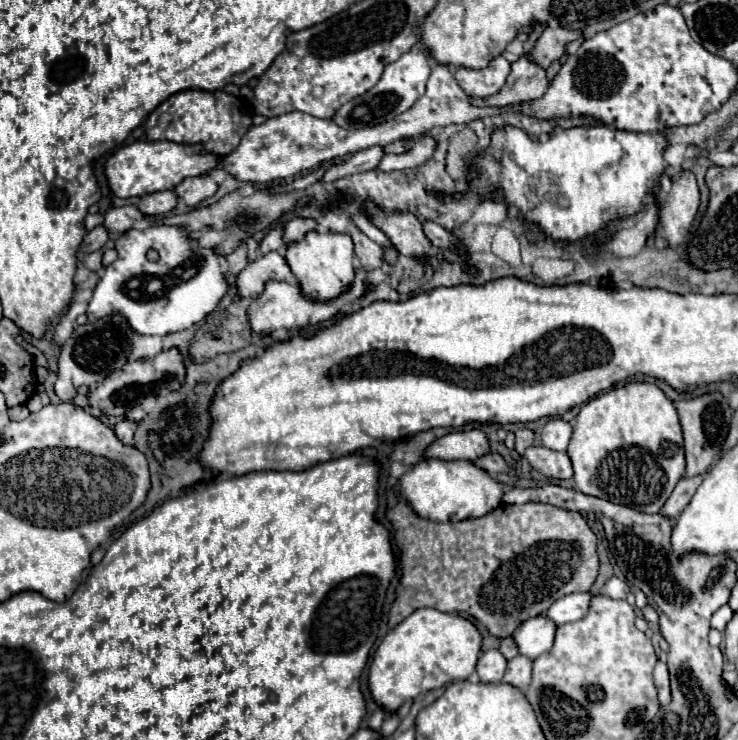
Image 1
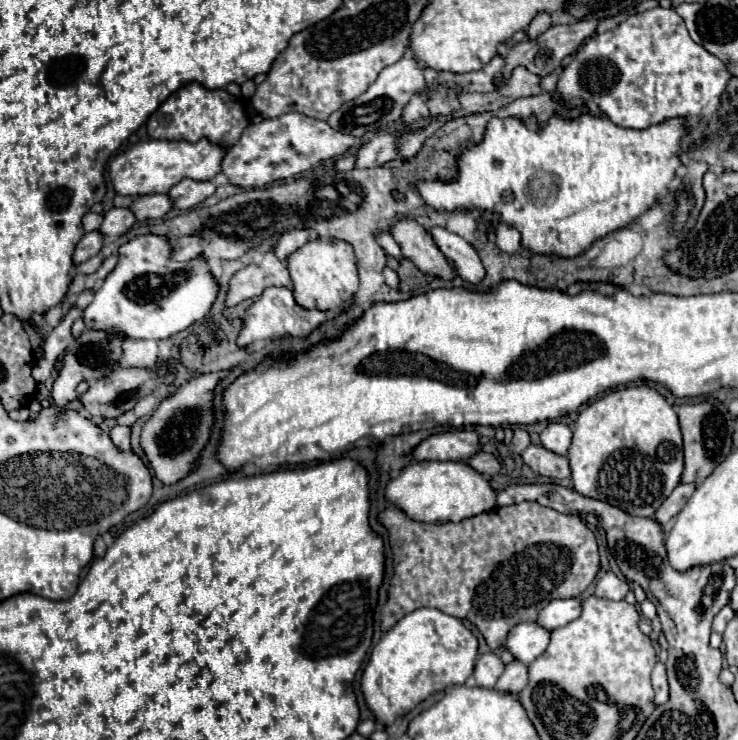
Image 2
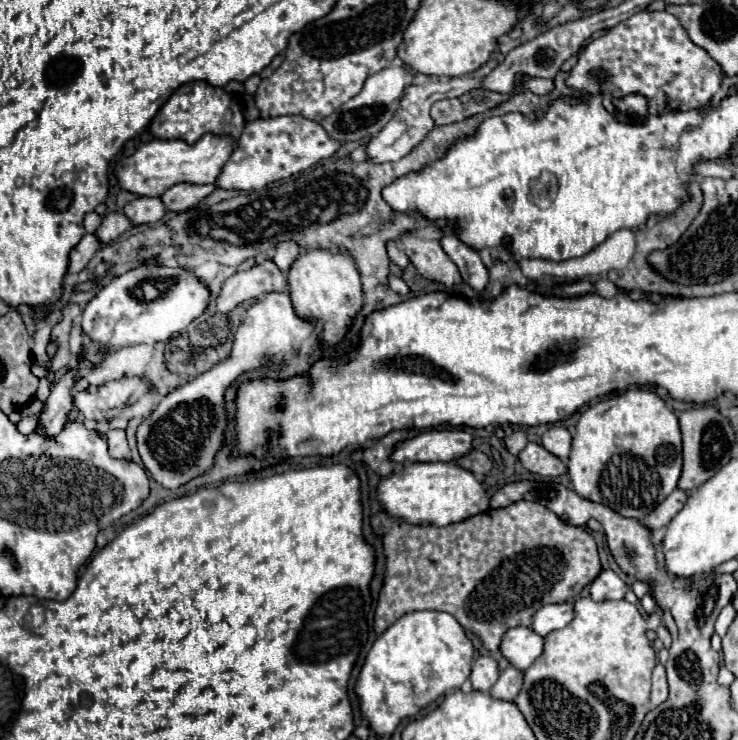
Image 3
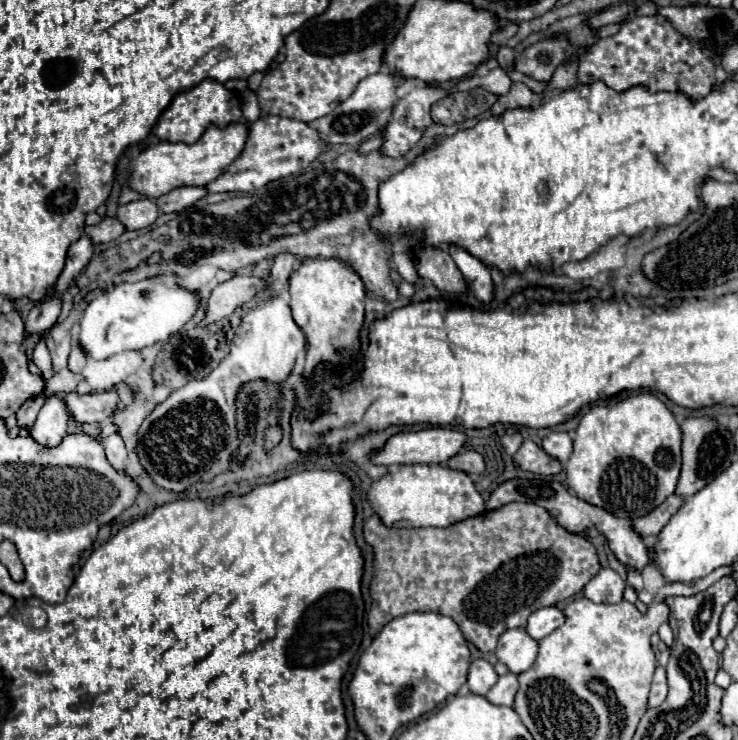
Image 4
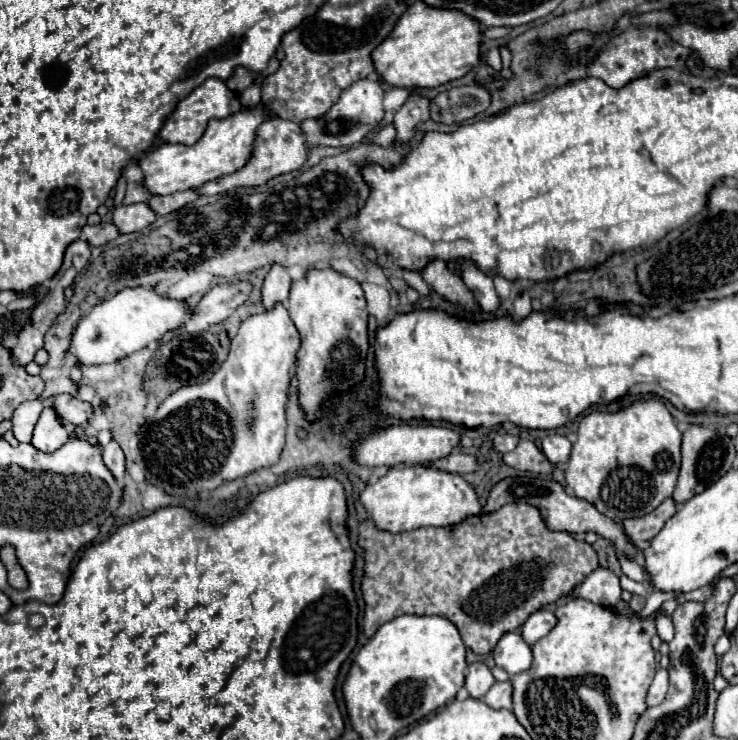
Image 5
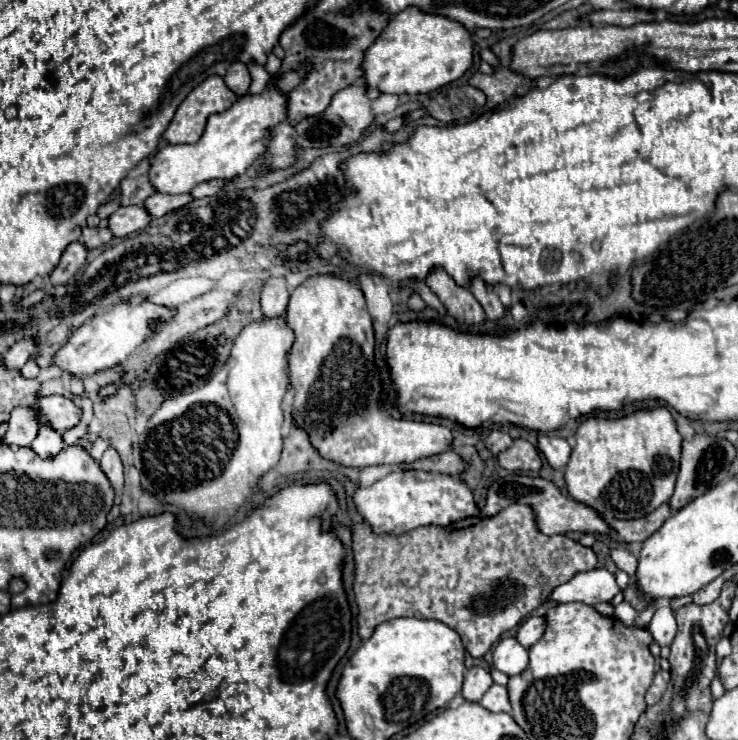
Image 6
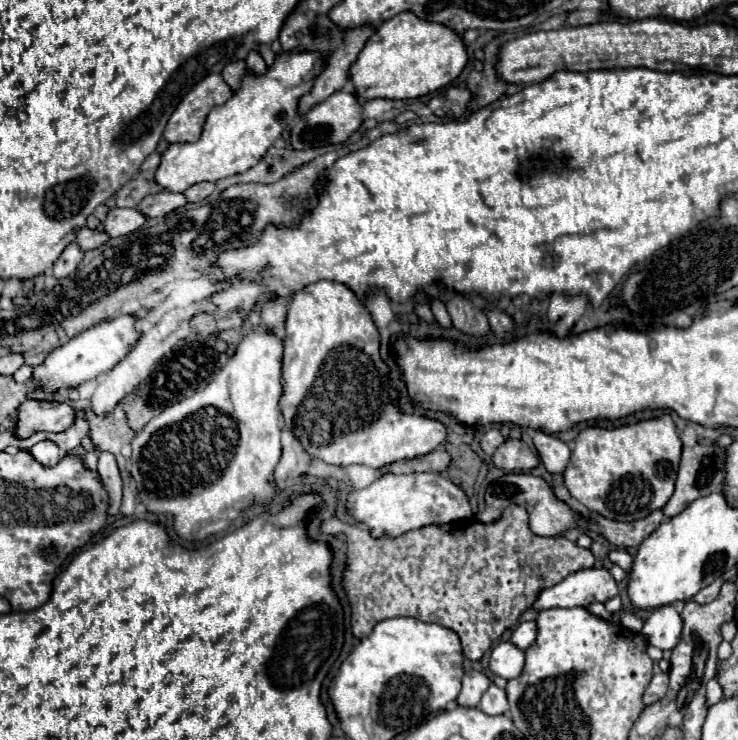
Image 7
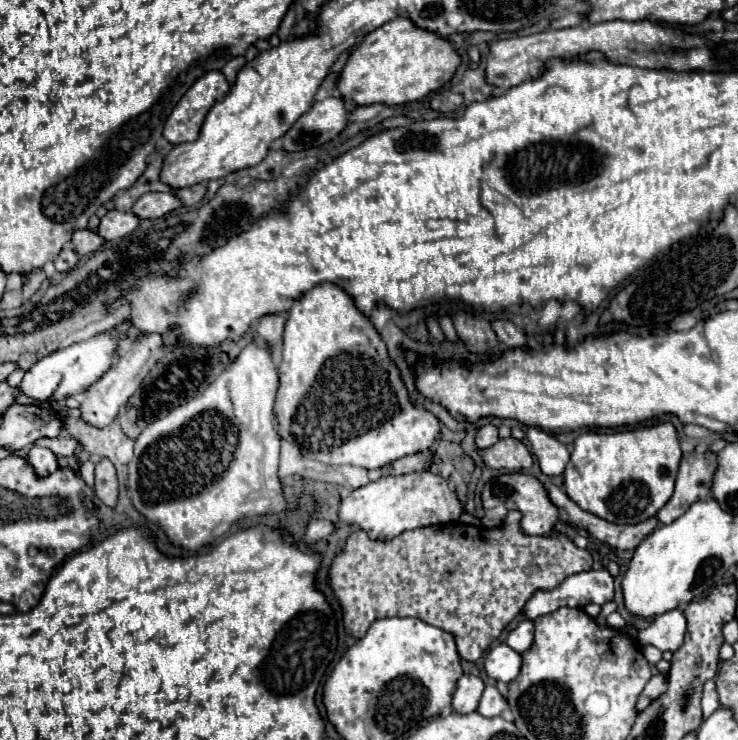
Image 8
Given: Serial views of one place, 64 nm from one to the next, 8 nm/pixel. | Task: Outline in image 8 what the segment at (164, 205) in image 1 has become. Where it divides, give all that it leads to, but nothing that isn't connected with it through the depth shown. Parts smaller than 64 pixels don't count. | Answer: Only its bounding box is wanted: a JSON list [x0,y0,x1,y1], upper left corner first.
[98,210,140,240]

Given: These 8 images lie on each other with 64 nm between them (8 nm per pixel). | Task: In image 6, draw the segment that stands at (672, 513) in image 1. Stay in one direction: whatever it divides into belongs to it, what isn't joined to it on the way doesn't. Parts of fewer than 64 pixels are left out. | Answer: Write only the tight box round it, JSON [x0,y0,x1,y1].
[608,504,670,542]

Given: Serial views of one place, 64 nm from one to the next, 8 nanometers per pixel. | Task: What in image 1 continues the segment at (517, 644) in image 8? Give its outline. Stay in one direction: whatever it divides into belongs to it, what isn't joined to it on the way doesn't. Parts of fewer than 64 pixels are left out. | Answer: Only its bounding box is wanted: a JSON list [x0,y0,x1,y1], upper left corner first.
[546,592,590,626]

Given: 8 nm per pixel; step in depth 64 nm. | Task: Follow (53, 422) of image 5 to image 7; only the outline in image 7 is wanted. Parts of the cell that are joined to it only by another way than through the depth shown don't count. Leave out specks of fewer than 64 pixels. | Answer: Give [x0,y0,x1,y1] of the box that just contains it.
[30,442,60,466]

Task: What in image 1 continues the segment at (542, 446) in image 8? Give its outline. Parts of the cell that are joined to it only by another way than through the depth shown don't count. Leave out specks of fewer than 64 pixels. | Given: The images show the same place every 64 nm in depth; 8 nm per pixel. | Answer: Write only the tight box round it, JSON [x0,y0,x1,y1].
[542,418,572,452]

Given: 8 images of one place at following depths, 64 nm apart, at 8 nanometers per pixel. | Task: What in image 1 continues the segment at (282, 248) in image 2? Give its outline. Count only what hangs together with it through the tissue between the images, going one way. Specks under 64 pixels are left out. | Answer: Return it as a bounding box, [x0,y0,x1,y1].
[284,220,316,246]

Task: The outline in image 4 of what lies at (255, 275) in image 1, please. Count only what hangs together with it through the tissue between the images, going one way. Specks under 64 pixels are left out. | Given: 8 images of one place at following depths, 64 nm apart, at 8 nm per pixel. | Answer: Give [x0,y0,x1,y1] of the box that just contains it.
[198,276,268,326]

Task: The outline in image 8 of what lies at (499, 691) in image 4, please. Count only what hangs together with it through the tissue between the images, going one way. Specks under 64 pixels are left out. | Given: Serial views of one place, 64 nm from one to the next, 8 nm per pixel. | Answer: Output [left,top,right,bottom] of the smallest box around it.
[476,686,508,718]

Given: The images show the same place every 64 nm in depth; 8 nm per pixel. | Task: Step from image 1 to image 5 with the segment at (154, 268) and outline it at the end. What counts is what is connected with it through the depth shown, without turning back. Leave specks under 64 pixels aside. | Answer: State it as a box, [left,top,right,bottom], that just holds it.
[68,288,188,366]

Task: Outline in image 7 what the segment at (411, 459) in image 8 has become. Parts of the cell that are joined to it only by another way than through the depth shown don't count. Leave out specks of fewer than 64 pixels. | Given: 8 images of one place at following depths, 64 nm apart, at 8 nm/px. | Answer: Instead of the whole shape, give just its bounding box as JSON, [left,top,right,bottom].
[378,448,450,474]

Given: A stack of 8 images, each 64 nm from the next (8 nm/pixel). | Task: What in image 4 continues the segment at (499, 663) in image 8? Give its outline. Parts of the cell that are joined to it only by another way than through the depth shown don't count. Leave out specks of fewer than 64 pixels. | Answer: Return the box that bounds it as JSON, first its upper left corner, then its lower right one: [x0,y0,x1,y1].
[496,628,538,674]

